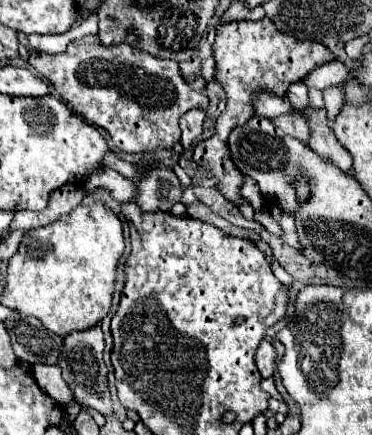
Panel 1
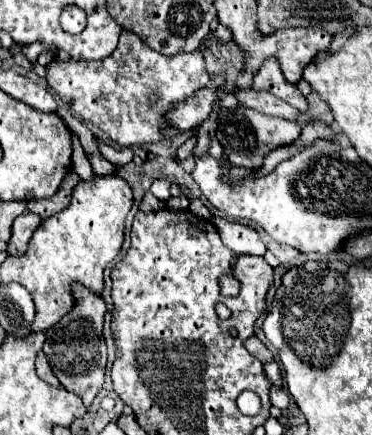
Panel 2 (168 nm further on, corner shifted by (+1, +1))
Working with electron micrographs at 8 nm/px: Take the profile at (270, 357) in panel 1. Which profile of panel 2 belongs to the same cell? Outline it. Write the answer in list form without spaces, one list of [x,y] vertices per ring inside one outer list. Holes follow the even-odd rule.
[[[249,336],[249,338],[245,340],[245,348],[247,348],[247,352],[249,352],[251,356],[259,358],[263,364],[267,364],[267,362],[273,358],[273,354],[265,348],[265,344],[263,344],[257,336]]]

